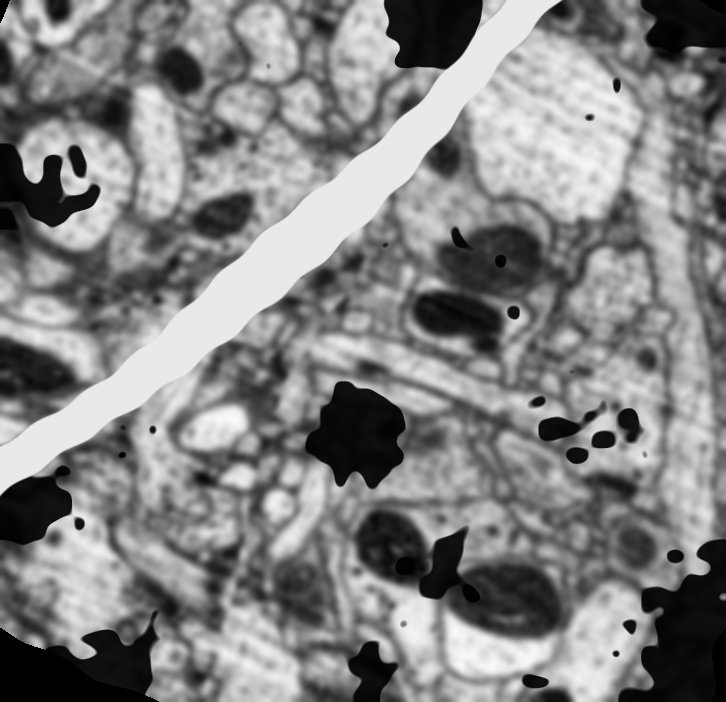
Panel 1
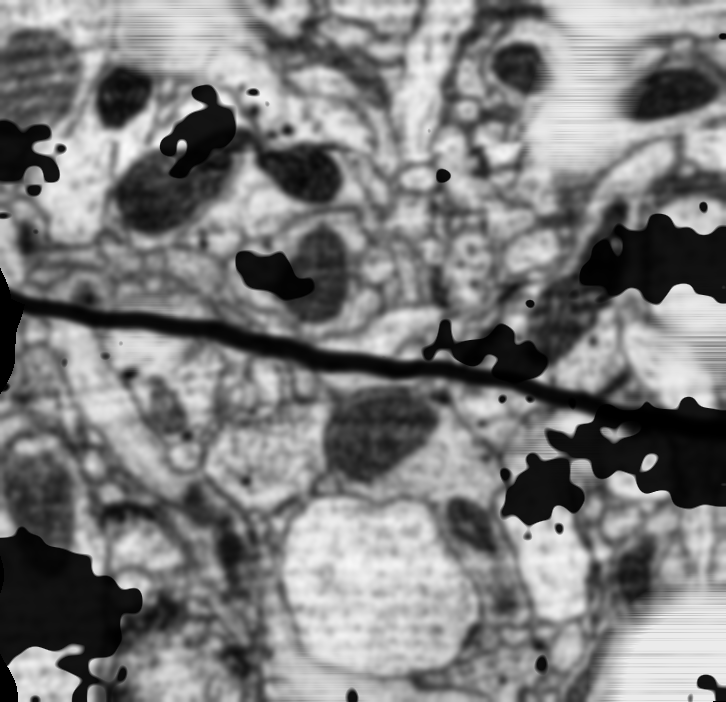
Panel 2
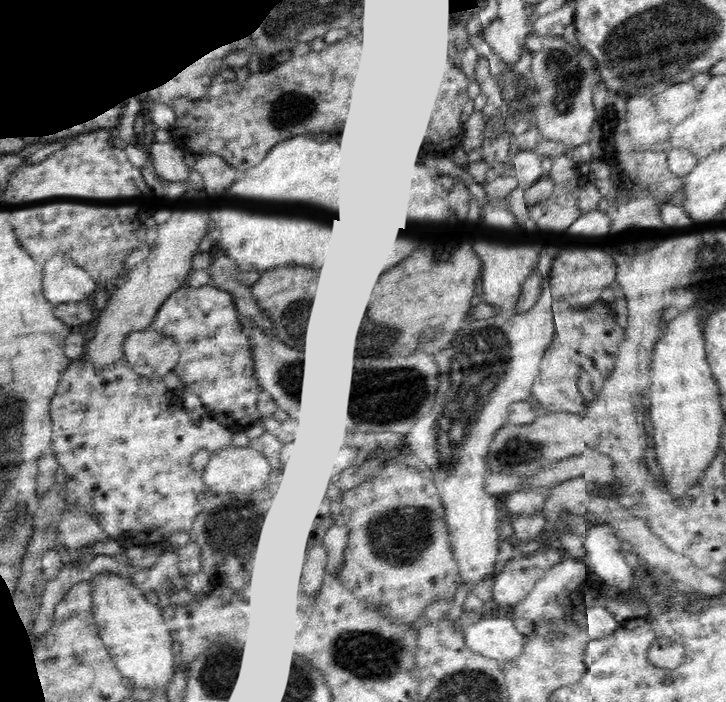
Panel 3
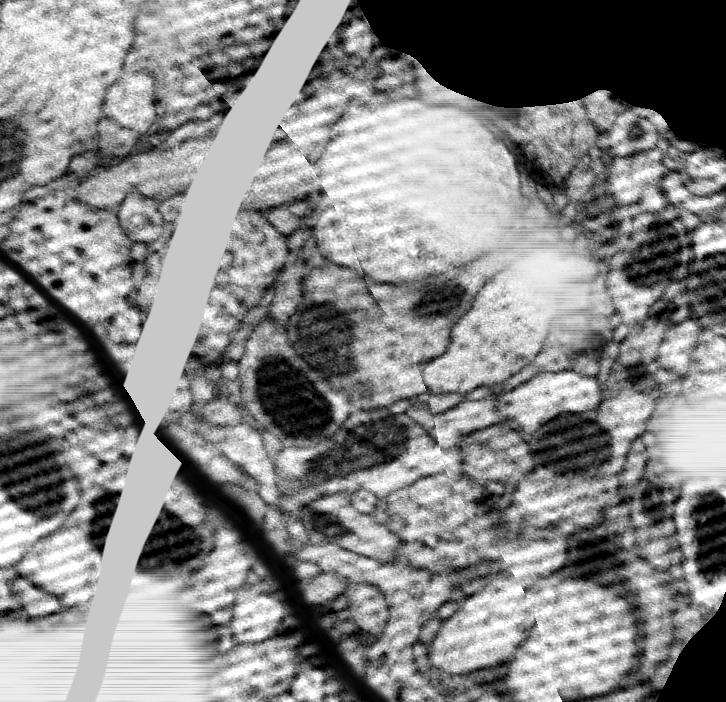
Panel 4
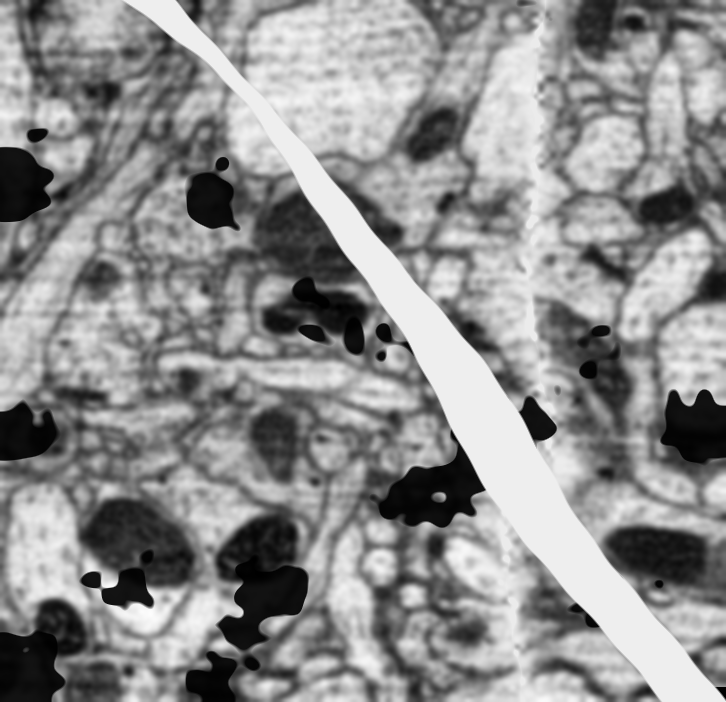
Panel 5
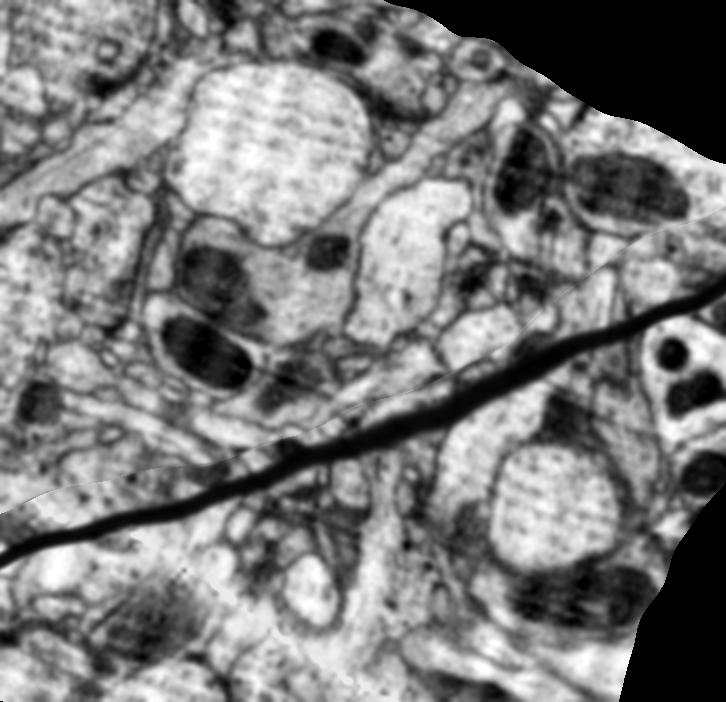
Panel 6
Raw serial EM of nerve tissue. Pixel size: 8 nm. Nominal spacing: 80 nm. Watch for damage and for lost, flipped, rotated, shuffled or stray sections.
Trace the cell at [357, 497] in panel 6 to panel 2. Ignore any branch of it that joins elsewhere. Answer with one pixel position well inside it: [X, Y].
[539, 248]

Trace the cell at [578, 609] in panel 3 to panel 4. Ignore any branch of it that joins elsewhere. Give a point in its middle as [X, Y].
[267, 666]

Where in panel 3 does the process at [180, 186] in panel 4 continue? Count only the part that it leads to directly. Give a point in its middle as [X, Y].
[129, 310]

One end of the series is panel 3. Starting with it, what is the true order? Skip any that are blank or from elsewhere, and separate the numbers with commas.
3, 4, 6, 1, 5, 2

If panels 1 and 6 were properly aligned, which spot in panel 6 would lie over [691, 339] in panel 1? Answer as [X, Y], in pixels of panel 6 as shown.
[15, 202]

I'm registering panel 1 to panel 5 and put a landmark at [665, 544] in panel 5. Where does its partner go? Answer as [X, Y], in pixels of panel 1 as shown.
[36, 360]

